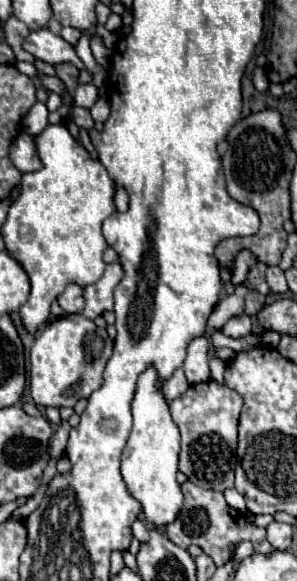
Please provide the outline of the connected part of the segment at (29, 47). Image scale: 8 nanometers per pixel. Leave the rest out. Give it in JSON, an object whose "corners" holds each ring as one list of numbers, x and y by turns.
{"corners":[[49,29,31,31,31,35,23,43,23,49,29,51,35,59,43,59,51,65,73,63,79,70,86,69,83,61,77,57,75,47,69,45,61,35,51,33]]}

